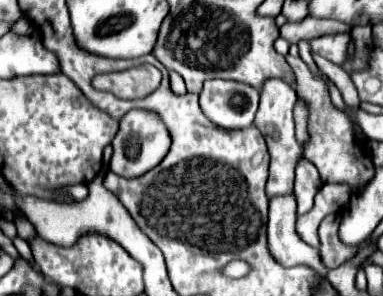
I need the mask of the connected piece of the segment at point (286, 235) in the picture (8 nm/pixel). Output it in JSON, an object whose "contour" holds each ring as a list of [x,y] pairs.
{"contour":[[[278,195],[270,199],[270,215],[268,215],[268,249],[272,257],[278,259],[284,267],[308,265],[316,267],[322,277],[326,277],[328,269],[320,263],[318,249],[306,245],[294,231],[296,221],[296,195]]]}

